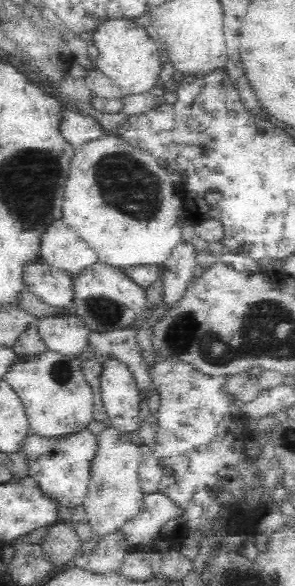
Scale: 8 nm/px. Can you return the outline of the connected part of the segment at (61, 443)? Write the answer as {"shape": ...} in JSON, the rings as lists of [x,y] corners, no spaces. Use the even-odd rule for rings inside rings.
{"shape":[[[88,428],[68,437],[44,438],[30,432],[22,454],[29,464],[29,476],[36,478],[46,494],[57,498],[66,511],[81,509],[91,479],[91,464],[98,450],[98,428]]]}

